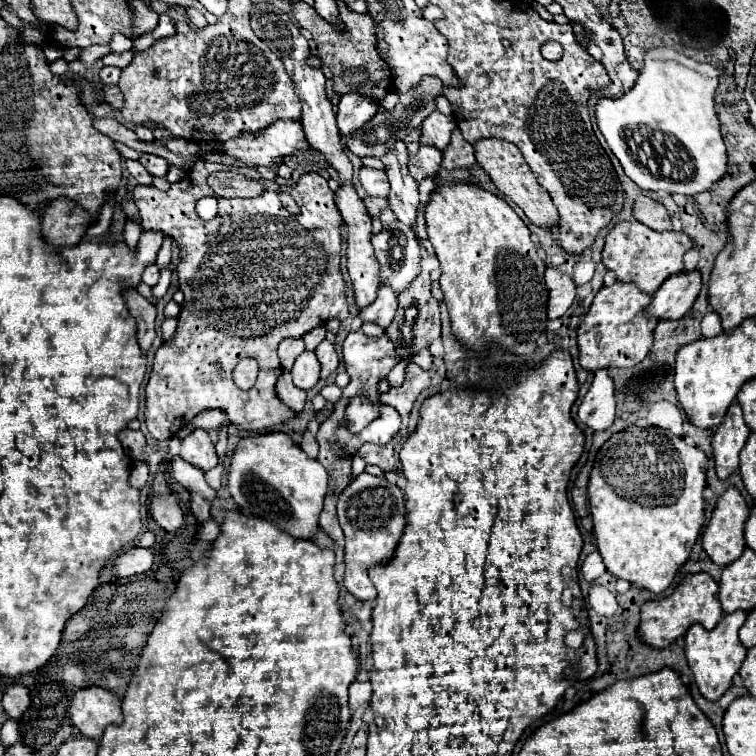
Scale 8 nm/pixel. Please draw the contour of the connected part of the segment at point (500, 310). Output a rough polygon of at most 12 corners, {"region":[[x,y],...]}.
{"region":[[470,182],[424,206],[460,344],[532,356],[546,264]]}

